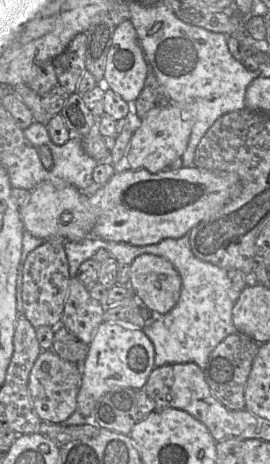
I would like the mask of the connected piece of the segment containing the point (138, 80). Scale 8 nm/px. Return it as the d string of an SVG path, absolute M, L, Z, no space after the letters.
M130 20L115 27L106 63L104 82L126 102L135 101L145 86L148 62Z

